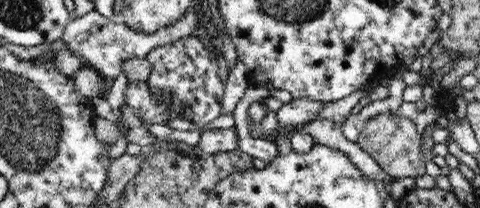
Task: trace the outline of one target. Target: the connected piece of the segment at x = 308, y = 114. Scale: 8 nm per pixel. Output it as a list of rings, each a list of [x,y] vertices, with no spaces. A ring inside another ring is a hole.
[[[308,98],[292,100],[276,111],[278,127],[287,130],[302,127],[303,124],[316,120],[324,106],[325,103],[312,102]]]

